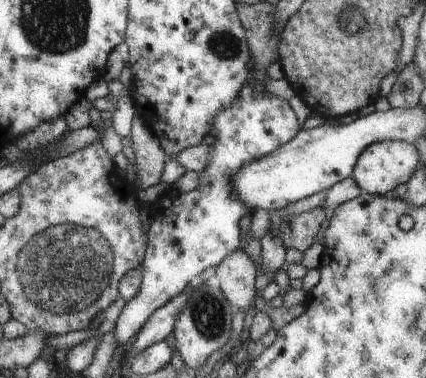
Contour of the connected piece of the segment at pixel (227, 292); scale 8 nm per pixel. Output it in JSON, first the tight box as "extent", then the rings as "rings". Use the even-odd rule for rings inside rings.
{"extent":[214,249,256,310],"rings":[[[234,249],[216,266],[214,277],[219,289],[233,310],[249,310],[254,303],[256,267],[244,255],[244,251]]]}

